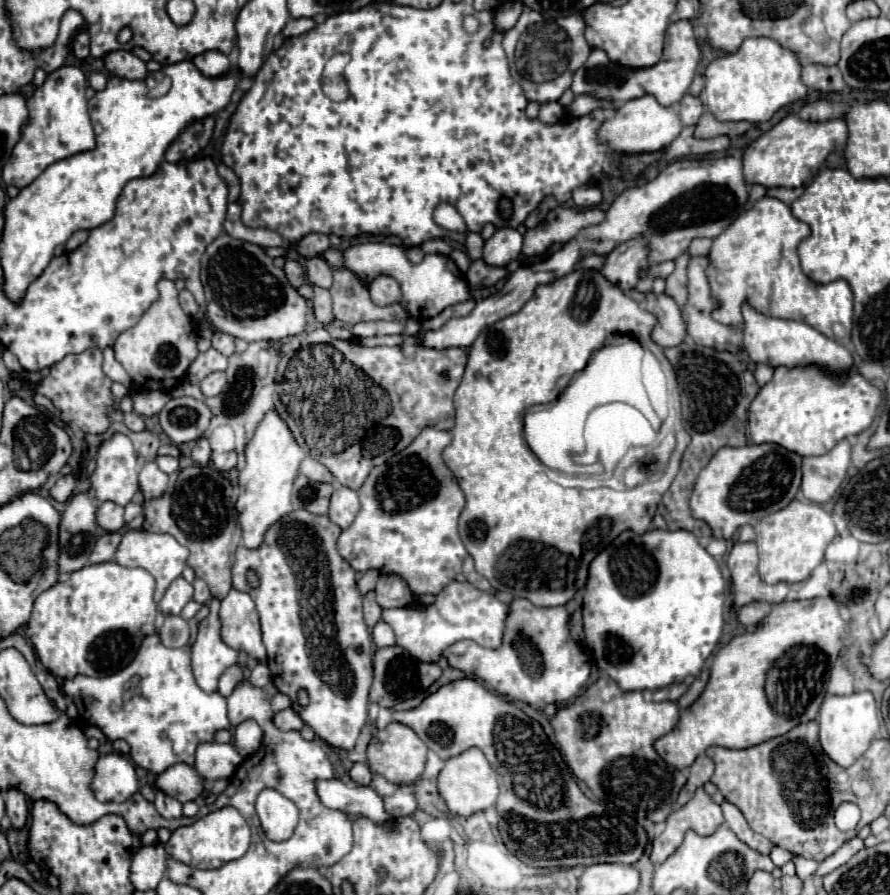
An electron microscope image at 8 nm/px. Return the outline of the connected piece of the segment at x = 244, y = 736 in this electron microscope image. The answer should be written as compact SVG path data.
M247 720L247 722L241 722L241 724L235 728L233 744L235 744L235 748L239 750L239 754L241 754L243 758L255 754L255 752L259 750L261 742L263 742L263 730L259 728L257 722Z

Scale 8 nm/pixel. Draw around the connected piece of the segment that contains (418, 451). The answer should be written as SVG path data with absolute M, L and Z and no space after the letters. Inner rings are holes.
M423 428L423 432L385 464L375 466L359 488L361 510L337 540L339 554L357 572L377 568L381 574L401 576L413 594L439 594L461 572L467 550L457 532L457 518L465 496L445 466L441 452L451 444L451 432Z

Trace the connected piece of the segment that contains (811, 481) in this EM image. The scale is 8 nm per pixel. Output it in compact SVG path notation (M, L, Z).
M839 440L823 456L803 458L803 466L801 466L803 498L817 504L831 500L835 490L841 486L841 482L847 476L849 464L851 464L851 444L847 440Z

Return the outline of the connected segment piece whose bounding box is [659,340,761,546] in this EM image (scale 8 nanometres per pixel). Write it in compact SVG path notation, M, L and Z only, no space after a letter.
M687 340L675 348L667 348L665 356L669 358L669 362L677 372L681 402L683 402L683 426L691 436L691 444L683 454L679 474L675 476L671 488L663 494L663 500L659 504L659 514L665 518L669 530L681 530L681 528L691 530L701 540L701 544L707 546L713 536L711 528L707 526L707 522L693 518L689 508L689 496L695 478L719 448L747 444L745 438L747 410L761 386L757 384L753 372L743 362L739 362L737 356L733 356L731 352L717 352L713 348L699 346Z

